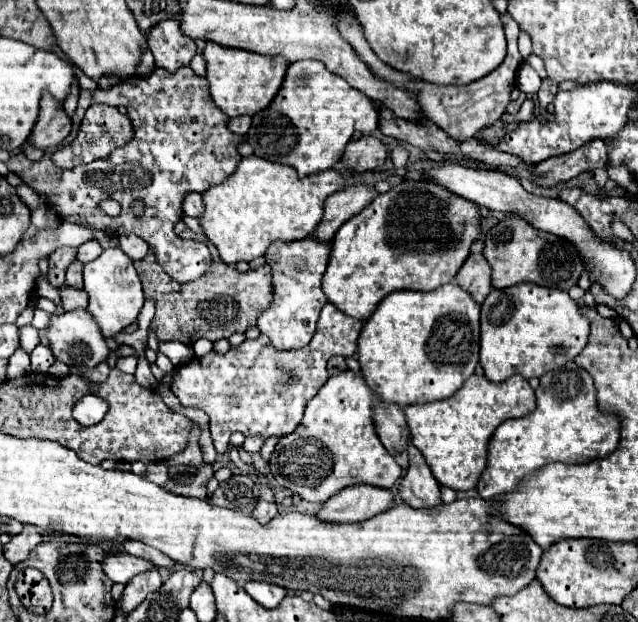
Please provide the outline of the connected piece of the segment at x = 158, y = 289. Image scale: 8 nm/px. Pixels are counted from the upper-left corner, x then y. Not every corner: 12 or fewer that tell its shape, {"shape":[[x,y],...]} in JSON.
{"shape":[[154,251],[134,267],[156,299],[158,341],[244,333],[272,301],[270,267],[220,261],[174,283]]}

